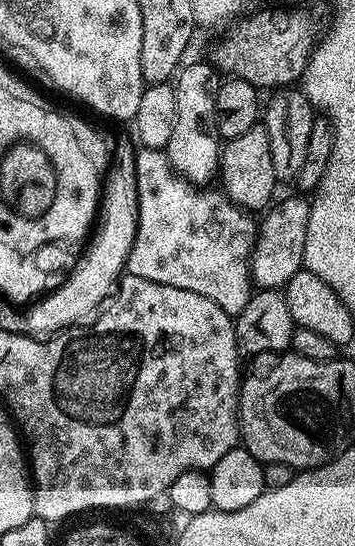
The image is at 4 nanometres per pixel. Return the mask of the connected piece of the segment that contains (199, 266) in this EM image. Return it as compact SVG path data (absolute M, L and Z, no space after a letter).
M148 147L136 150L135 168L139 220L127 258L126 274L145 277L161 285L173 285L177 289L189 289L189 293L201 293L201 297L209 297L209 301L221 305L227 315L239 315L253 294L251 252L255 249L257 223L252 212L238 207L223 190L207 191L211 189L204 189L177 174L167 160L166 150Z

